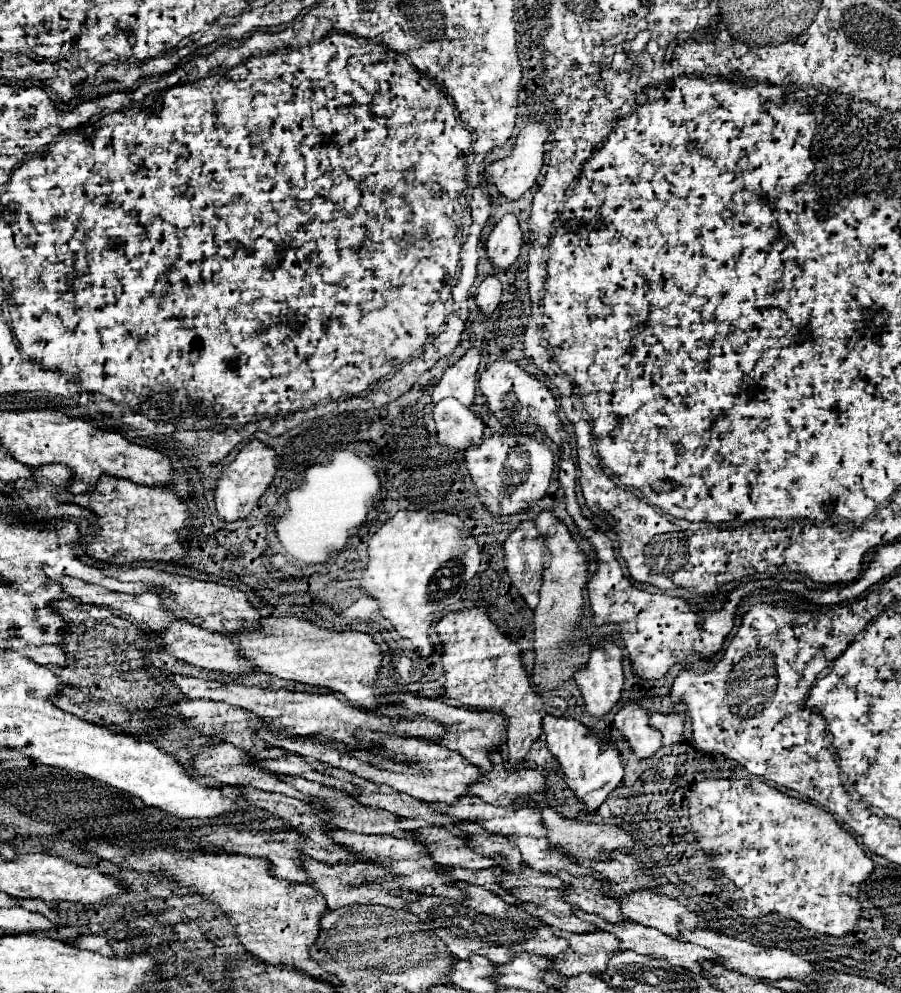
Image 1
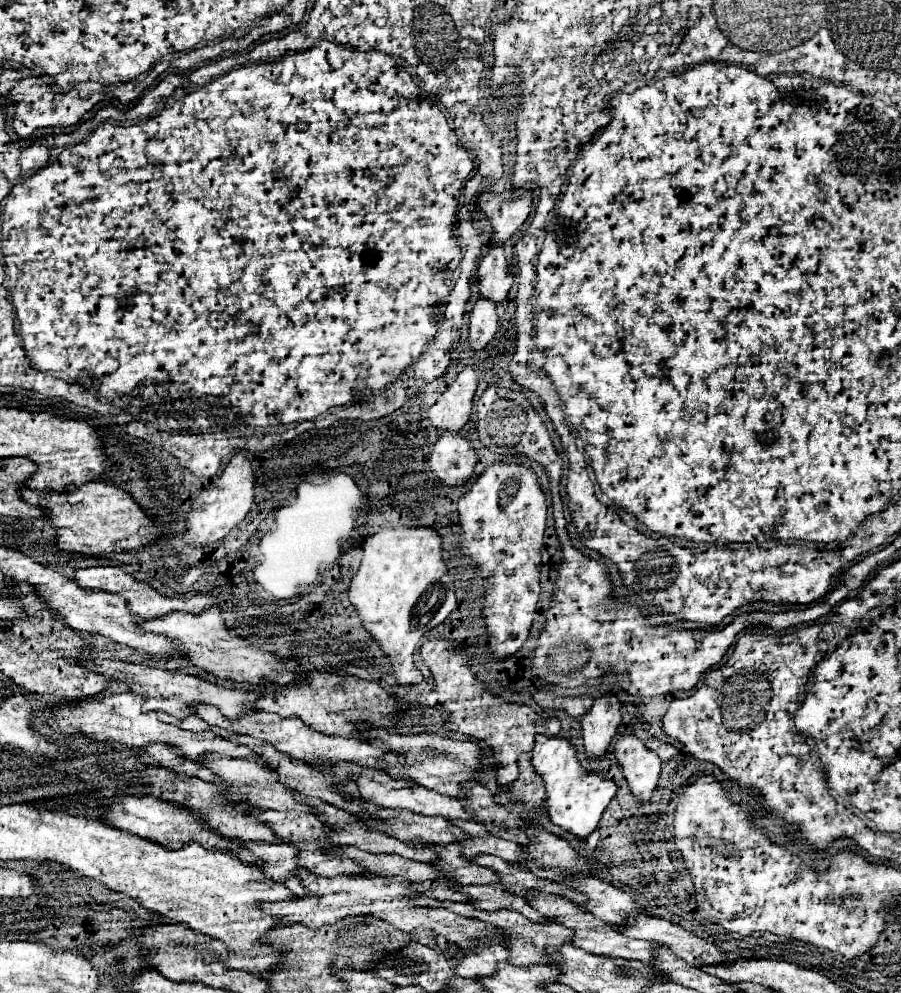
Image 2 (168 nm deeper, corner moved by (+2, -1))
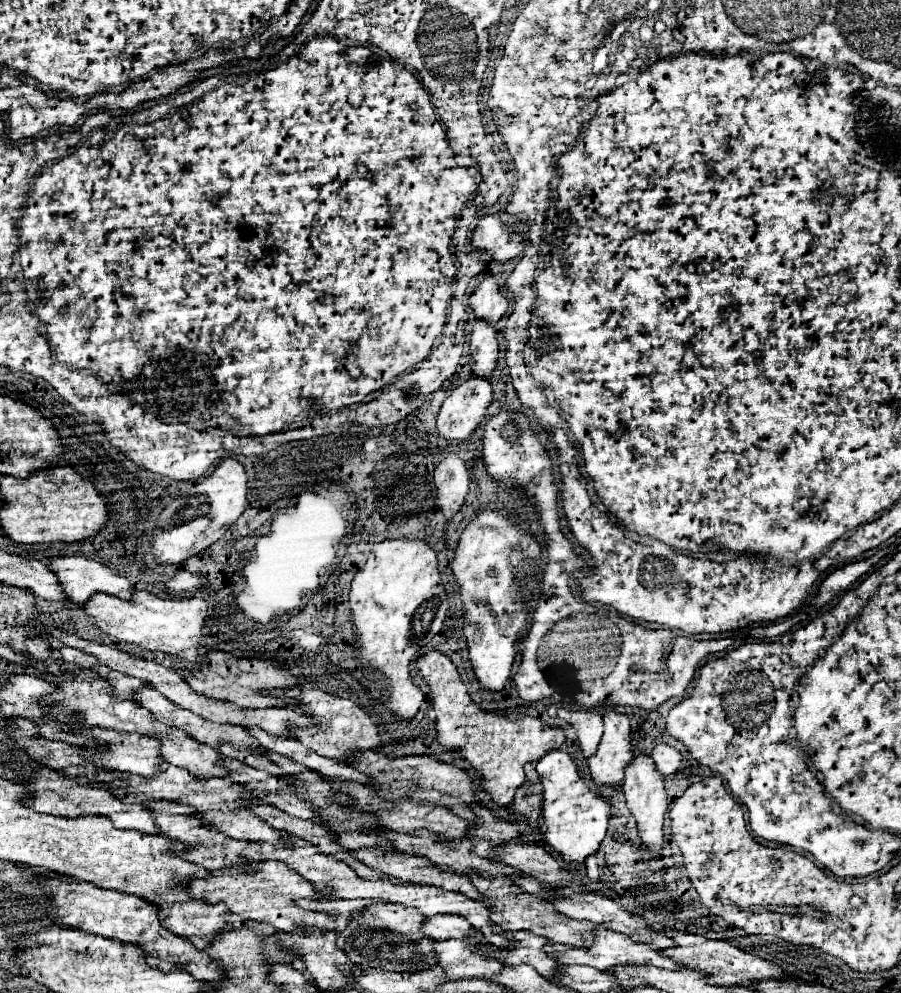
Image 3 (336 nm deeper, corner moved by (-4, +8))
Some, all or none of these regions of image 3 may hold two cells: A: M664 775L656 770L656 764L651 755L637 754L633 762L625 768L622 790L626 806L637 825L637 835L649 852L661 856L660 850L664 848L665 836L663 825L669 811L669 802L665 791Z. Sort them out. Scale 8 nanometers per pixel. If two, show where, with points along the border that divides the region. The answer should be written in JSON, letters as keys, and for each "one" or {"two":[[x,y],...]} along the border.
{"A":"one"}

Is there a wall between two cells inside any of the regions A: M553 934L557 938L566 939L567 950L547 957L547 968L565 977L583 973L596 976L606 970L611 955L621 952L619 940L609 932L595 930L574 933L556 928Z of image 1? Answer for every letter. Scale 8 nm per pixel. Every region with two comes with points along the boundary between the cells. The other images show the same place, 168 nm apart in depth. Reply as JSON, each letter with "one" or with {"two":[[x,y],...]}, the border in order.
{"A":"one"}

